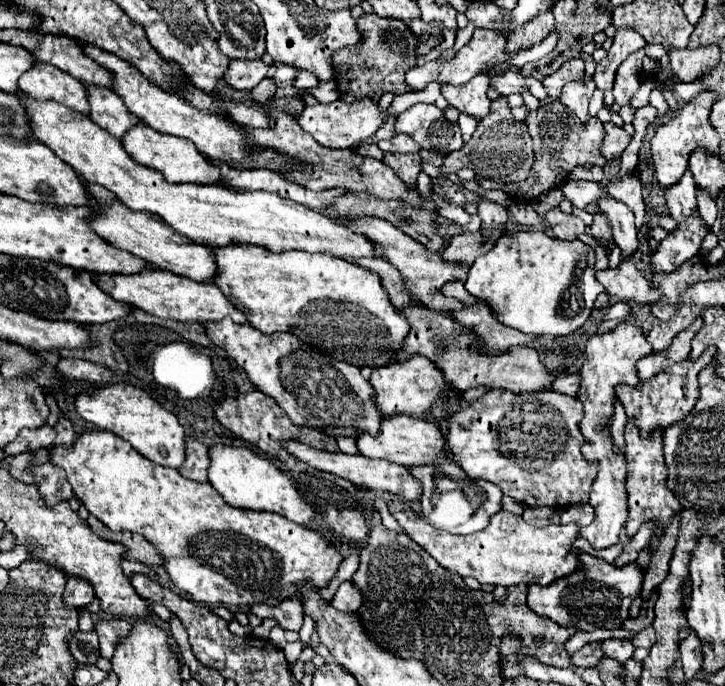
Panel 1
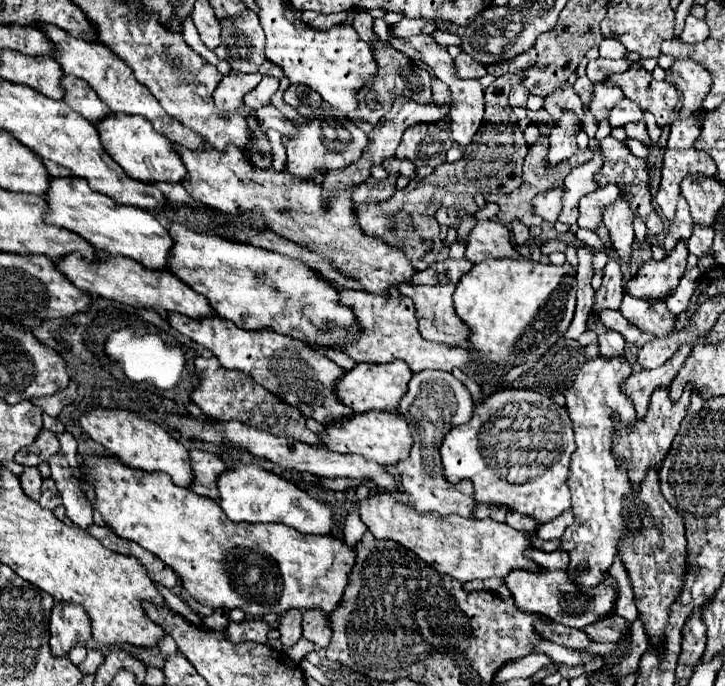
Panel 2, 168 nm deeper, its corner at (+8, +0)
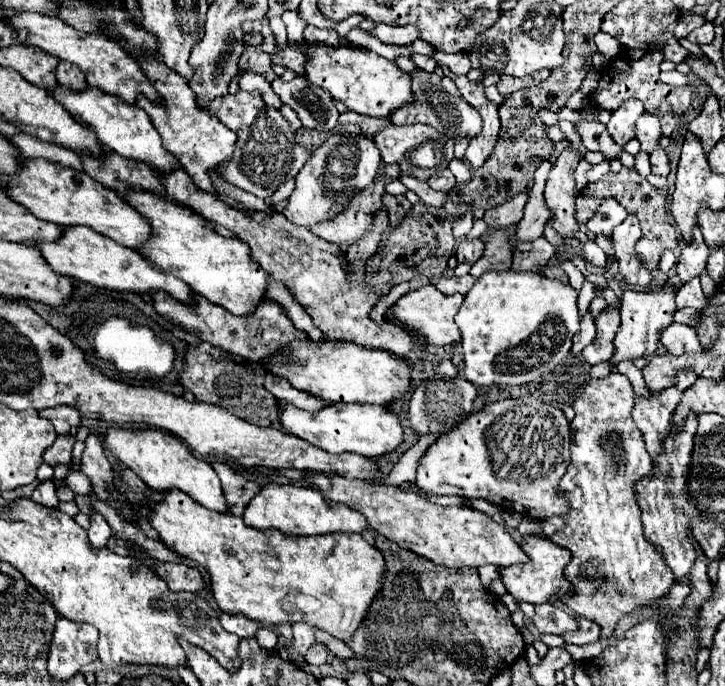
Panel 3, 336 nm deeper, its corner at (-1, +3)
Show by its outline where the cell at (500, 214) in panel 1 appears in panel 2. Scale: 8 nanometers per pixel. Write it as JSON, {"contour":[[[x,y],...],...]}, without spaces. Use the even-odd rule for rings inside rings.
{"contour":[[[480,219],[468,235],[466,257],[472,263],[478,263],[488,257],[518,257],[518,251],[510,243],[508,227],[500,221]]]}

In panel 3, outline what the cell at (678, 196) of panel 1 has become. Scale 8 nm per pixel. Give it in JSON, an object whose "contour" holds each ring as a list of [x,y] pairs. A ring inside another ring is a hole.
{"contour":[[[695,226],[693,244],[689,244],[689,248],[681,250],[681,256],[677,262],[677,276],[679,276],[681,284],[687,284],[689,280],[701,276],[701,272],[707,266],[707,258],[709,258],[709,248],[703,242],[703,234],[699,232],[699,226]]]}

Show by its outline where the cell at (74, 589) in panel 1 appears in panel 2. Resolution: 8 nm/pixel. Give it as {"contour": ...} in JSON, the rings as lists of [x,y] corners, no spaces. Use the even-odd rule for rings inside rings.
{"contour":[[[56,601],[50,617],[50,647],[54,655],[66,655],[76,641],[90,641],[90,619],[84,607]]]}

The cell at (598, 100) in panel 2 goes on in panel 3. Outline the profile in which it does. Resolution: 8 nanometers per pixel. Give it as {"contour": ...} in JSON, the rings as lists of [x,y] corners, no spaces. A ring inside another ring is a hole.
{"contour":[[[627,100],[623,108],[611,114],[607,130],[619,146],[625,146],[629,140],[635,138],[635,122],[641,116],[641,112],[643,112],[643,104],[639,104],[639,100]]]}

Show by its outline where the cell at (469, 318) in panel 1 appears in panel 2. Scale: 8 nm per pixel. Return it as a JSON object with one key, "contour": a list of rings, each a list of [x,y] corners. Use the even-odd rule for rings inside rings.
{"contour":[[[450,283],[448,285],[402,285],[398,289],[402,295],[408,295],[414,301],[418,323],[420,323],[420,333],[426,341],[446,343],[450,347],[456,347],[456,345],[464,345],[472,337],[470,327],[464,321],[460,321],[460,317],[454,311],[454,305],[452,305],[454,285]]]}

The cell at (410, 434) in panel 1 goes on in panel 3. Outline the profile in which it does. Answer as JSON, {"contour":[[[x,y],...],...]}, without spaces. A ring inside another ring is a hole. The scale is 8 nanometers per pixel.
{"contour":[[[277,400],[279,408],[279,424],[287,434],[299,436],[307,440],[309,444],[327,450],[331,454],[341,452],[353,452],[361,456],[381,456],[387,452],[393,452],[401,440],[403,430],[399,424],[399,418],[385,410],[385,406],[369,406],[369,404],[329,404],[321,408],[319,412],[311,414],[305,410],[295,408],[289,402]]]}

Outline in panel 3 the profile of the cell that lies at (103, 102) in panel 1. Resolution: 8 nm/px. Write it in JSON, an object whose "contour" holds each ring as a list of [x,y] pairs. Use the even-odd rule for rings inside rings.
{"contour":[[[61,60],[61,62],[57,64],[55,78],[57,78],[59,84],[69,86],[69,88],[75,88],[75,90],[81,90],[83,86],[87,86],[85,76],[83,76],[83,72],[79,70],[79,66],[75,66],[75,64],[67,64],[65,60]]]}

